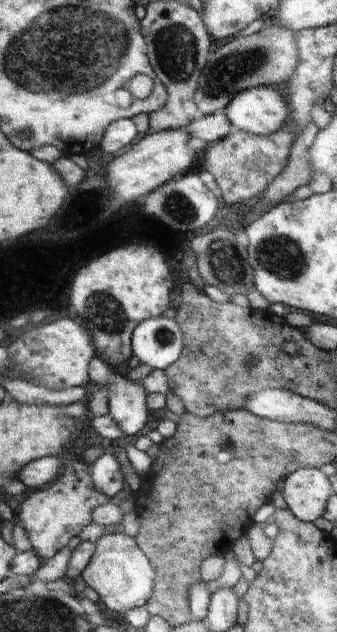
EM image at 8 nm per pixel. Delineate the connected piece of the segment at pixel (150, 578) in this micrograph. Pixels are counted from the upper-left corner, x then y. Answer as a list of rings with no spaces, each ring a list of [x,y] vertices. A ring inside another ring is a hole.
[[[123,532],[102,536],[97,540],[95,553],[81,577],[87,587],[97,592],[99,602],[118,614],[129,609],[145,606],[155,592],[157,576],[151,558],[139,547],[138,538],[128,537]]]

